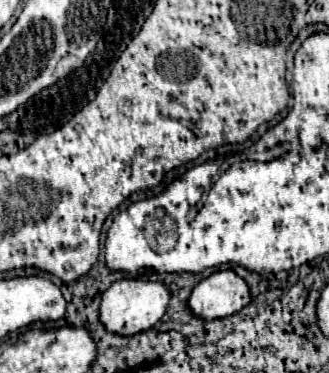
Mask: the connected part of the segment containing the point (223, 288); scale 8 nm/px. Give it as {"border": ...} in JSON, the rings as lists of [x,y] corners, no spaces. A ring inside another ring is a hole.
{"border":[[[232,269],[202,279],[190,295],[190,309],[202,319],[220,319],[238,313],[252,301],[248,283]]]}

